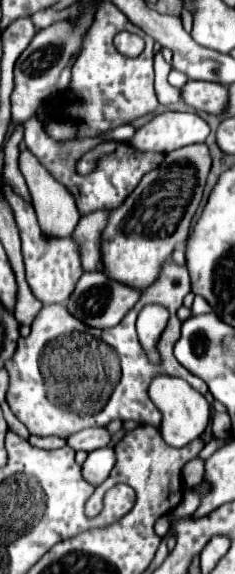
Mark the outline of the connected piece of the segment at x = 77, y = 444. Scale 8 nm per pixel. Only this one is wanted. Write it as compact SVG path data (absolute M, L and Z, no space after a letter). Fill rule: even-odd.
M91 427L85 431L79 431L67 439L67 445L75 451L95 451L99 447L111 445L111 433L105 427Z

